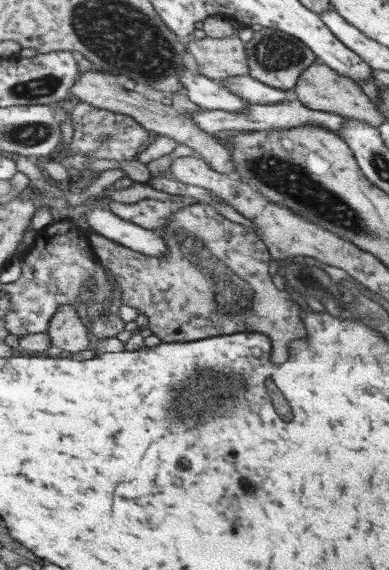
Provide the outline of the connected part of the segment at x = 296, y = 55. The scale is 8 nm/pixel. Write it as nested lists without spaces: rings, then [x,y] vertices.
[[[262,27],[254,32],[253,37],[245,42],[245,47],[249,55],[249,76],[280,90],[296,89],[301,74],[318,61],[315,52],[305,42],[283,30],[273,28]]]

